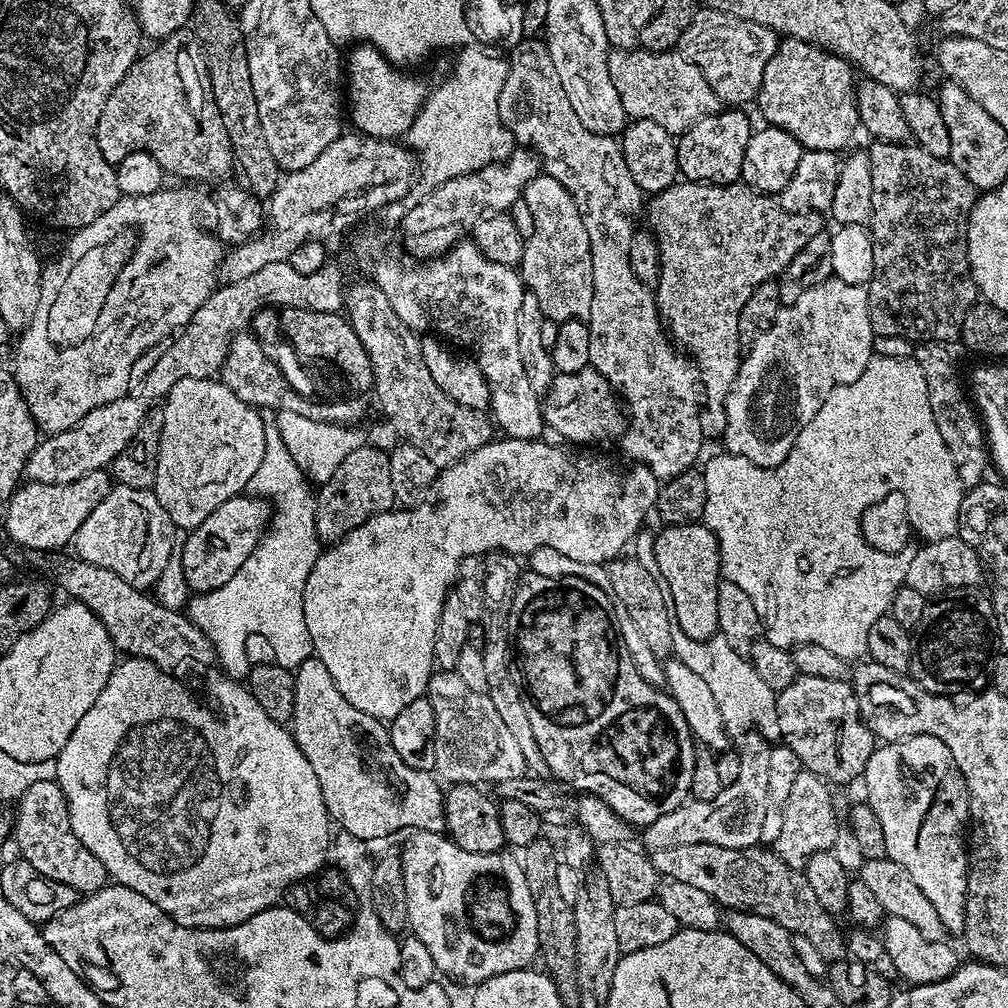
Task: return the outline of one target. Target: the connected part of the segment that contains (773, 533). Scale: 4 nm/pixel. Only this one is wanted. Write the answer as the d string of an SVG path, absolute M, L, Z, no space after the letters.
M873 355L871 362L862 370L858 378L849 384L840 384L830 394L826 394L826 402L822 402L822 410L810 418L810 422L798 434L790 454L777 468L763 468L754 466L750 458L735 456L729 452L721 451L720 456L712 456L702 464L704 481L706 482L706 510L702 523L716 536L720 547L720 571L723 579L734 582L754 602L754 610L758 610L760 621L764 624L763 635L774 646L791 649L797 644L813 644L823 646L825 650L831 650L838 654L838 658L849 662L859 661L868 656L868 639L870 638L870 626L878 622L878 618L885 615L892 607L892 599L898 589L905 587L904 579L908 569L909 557L904 554L893 554L874 550L864 540L860 529L862 514L874 502L880 502L882 498L892 492L901 492L904 496L958 496L958 486L964 486L958 478L958 470L954 458L934 422L933 408L930 406L929 391L926 385L926 377L922 375L922 366L918 366L915 358L900 359L898 357L886 357Z

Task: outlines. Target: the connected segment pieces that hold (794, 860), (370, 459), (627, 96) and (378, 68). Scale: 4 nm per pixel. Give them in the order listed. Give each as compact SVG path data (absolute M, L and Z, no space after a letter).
M801 770L794 786L790 789L790 798L786 798L782 808L782 834L778 834L774 851L786 862L803 870L810 858L819 852L827 852L836 841L836 804L832 801L833 789L820 777L807 770Z
M368 442L361 443L359 448L350 450L350 454L342 458L342 466L334 470L334 478L319 485L316 492L316 536L325 545L331 546L350 534L350 530L362 526L362 522L393 511L395 504L394 486L390 486L388 452L371 448Z
M612 50L608 53L608 65L610 82L614 82L614 90L618 90L618 98L622 98L624 115L632 120L649 119L671 134L683 134L691 124L696 124L703 116L712 116L721 111L722 101L714 94L710 82L706 82L702 70L694 66L694 62L680 55L679 51Z
M371 46L357 47L346 58L346 90L350 92L350 116L363 135L380 139L403 137L427 99L428 88L414 76L389 63Z

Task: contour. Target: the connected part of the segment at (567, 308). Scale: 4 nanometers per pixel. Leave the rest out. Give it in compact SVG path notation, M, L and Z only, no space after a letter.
M541 174L525 186L522 199L526 202L526 206L530 206L530 214L534 214L534 234L530 234L530 238L525 240L524 253L518 265L525 289L538 300L538 306L545 318L557 322L587 321L590 314L590 298L594 298L590 234L586 234L586 226L582 226L582 214L578 214L578 206L574 206L574 198L570 198L562 182Z

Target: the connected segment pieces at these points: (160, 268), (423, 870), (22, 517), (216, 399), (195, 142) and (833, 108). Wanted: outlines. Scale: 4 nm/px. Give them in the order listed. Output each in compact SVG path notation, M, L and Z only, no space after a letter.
M165 186L159 192L154 194L142 194L141 196L121 196L119 200L114 202L114 206L110 206L110 210L106 210L106 214L102 214L102 218L94 218L94 222L87 224L85 228L77 228L71 233L72 236L64 244L64 249L60 252L60 257L57 260L52 260L43 265L40 274L40 301L38 302L38 310L34 310L34 318L29 322L28 327L23 332L19 333L16 344L16 368L14 367L14 379L17 386L20 387L20 392L24 395L24 400L28 403L28 409L32 415L32 421L36 423L37 429L41 433L51 434L54 432L65 432L70 430L78 422L82 422L82 418L86 418L86 414L90 414L90 410L98 410L98 406L106 406L106 402L114 402L118 398L129 395L130 392L130 370L134 366L134 362L138 362L138 358L146 350L150 350L150 346L154 346L158 342L168 340L173 334L179 333L184 325L192 320L192 316L198 310L198 306L202 306L202 302L206 302L206 298L217 287L218 279L216 280L216 272L218 276L218 269L221 267L224 253L226 251L225 245L211 231L204 232L204 228L200 225L200 220L196 217L196 200L192 197L191 187L176 186L180 188L171 188Z
M413 831L412 836L404 844L404 852L399 853L402 874L406 882L406 902L408 903L408 923L411 935L422 938L422 942L430 950L430 955L434 957L437 973L453 976L456 980L465 980L469 986L481 984L486 978L494 978L498 974L506 974L510 970L529 967L537 959L539 953L538 942L538 916L534 911L534 898L530 894L530 885L526 883L526 874L522 870L519 859L514 855L504 856L500 852L482 854L481 852L471 852L462 850L447 835L438 832Z
M107 471L91 472L69 484L25 483L12 493L4 512L4 528L16 546L21 549L42 548L60 550L71 545L76 532L90 518L90 510L106 498L114 486L114 481Z
M182 378L162 404L164 425L162 442L158 450L158 474L155 493L162 510L172 519L176 528L191 530L197 528L222 502L241 495L247 489L254 470L262 462L266 450L264 433L265 417L257 409L251 408L234 390L230 390L219 379Z
M185 26L179 28L174 34L163 37L157 44L160 44L157 48L152 48L149 52L147 49L143 55L133 62L126 74L126 78L122 78L122 82L118 82L118 86L114 86L110 98L106 98L106 106L102 106L102 118L98 118L98 130L96 131L96 141L98 142L98 150L102 150L102 158L106 158L106 162L110 162L115 166L122 162L122 158L126 158L126 154L148 152L154 158L154 162L158 162L158 166L162 166L164 173L169 177L177 176L180 179L177 181L192 182L188 180L226 179L232 170L234 172L232 146L230 138L227 137L226 129L222 124L222 118L220 115L214 114L211 86L208 83L208 73L205 72L207 62L199 38L192 32L191 27Z
M781 39L774 58L770 58L770 62L766 62L762 86L758 90L754 101L755 107L760 107L760 112L764 115L763 123L765 125L786 130L800 144L801 149L826 150L827 152L839 153L841 151L840 148L845 147L844 149L847 149L849 147L847 144L851 142L852 135L855 134L856 128L858 132L858 125L860 124L860 115L856 109L856 84L854 83L854 79L852 80L852 72L854 73L853 65L843 60L841 56L835 56L834 53L826 51L825 48L819 48L817 44L809 44L806 40Z

